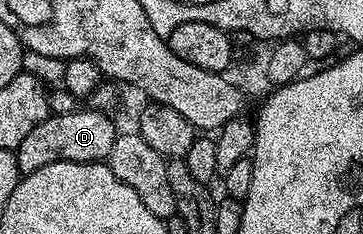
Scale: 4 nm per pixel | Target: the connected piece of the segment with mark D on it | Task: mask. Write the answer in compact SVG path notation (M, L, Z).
M79 108L67 114L51 114L21 142L16 151L19 172L22 176L36 172L57 162L102 162L112 152L116 137L114 122L109 113Z

